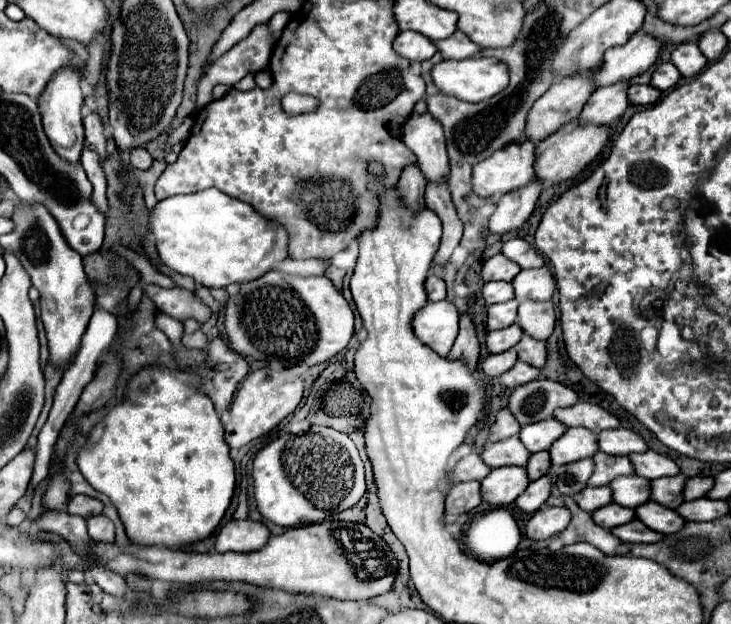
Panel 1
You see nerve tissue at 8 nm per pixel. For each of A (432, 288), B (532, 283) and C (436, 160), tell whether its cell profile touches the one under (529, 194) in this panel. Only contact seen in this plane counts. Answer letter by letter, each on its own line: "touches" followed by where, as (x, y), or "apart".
A: apart
B: apart
C: apart

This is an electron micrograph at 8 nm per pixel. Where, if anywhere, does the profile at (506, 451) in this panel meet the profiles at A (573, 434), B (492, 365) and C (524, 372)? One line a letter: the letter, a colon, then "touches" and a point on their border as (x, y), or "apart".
A: apart
B: apart
C: apart

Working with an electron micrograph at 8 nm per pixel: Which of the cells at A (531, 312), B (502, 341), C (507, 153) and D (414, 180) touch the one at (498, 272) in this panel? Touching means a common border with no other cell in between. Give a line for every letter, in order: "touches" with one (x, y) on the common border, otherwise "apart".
A: apart
B: apart
C: apart
D: apart

